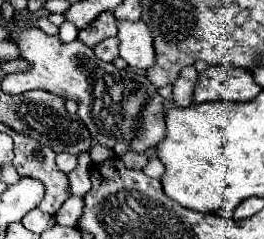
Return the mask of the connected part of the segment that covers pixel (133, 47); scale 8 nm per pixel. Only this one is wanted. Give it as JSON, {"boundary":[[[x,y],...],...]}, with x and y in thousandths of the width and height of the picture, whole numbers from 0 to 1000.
{"boundary":[[[443,84],[451,234],[504,285],[572,285],[587,268],[572,126],[534,100],[534,84]]]}

